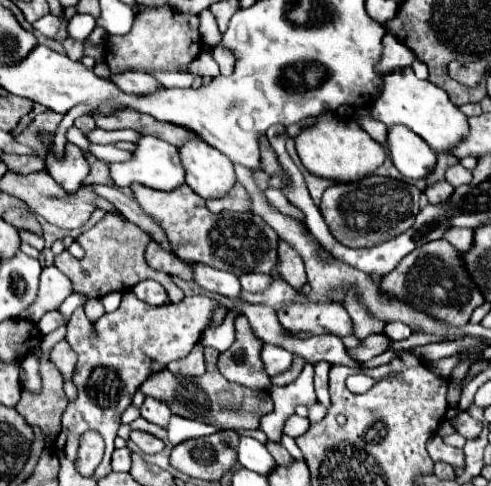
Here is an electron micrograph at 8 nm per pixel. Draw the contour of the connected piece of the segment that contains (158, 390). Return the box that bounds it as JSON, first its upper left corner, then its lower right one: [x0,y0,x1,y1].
[140,348,272,430]

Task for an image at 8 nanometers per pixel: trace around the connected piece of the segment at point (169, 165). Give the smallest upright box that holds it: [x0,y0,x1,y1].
[108,136,184,190]

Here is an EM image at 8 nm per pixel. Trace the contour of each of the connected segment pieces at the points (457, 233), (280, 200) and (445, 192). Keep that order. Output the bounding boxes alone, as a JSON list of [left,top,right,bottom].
[[444,228,474,252],[264,190,304,220],[424,180,454,204]]

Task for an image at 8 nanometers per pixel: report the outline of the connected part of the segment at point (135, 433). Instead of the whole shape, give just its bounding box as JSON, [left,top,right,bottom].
[130,430,164,454]

